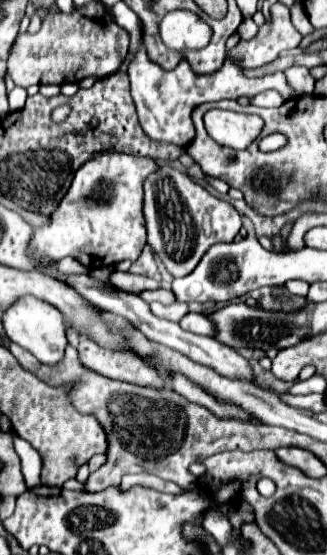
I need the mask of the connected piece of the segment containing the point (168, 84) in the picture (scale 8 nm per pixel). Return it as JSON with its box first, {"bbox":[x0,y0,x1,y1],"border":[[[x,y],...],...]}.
{"bbox":[127,42,295,148],"border":[[[143,42],[139,44],[139,48],[135,50],[135,56],[131,58],[127,74],[129,74],[129,82],[131,82],[131,96],[133,96],[143,132],[151,140],[171,142],[181,148],[185,148],[185,144],[189,144],[195,138],[195,128],[193,128],[192,121],[193,106],[205,102],[217,102],[217,100],[225,100],[225,98],[235,100],[239,96],[251,98],[263,90],[277,90],[285,100],[295,96],[293,88],[287,84],[285,78],[275,78],[275,76],[271,76],[271,78],[245,78],[243,70],[231,62],[225,62],[223,68],[215,70],[213,74],[197,74],[191,70],[189,62],[183,60],[183,62],[179,62],[179,66],[175,70],[167,72],[161,66],[157,66],[155,62],[147,60],[146,47]]]}

